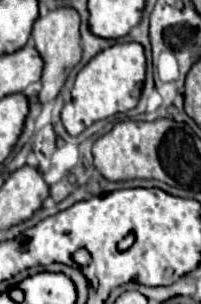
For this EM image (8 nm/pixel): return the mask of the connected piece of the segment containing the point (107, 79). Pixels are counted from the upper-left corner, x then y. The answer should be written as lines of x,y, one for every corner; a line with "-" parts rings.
124,42
114,44
106,50
102,50
90,64
86,64
74,82
72,90
72,102
64,106
62,110
62,124
68,130
70,136
82,134
88,126
92,126
98,120
104,120
118,112
132,110
142,94
142,84
146,78
146,56
144,48
138,42

